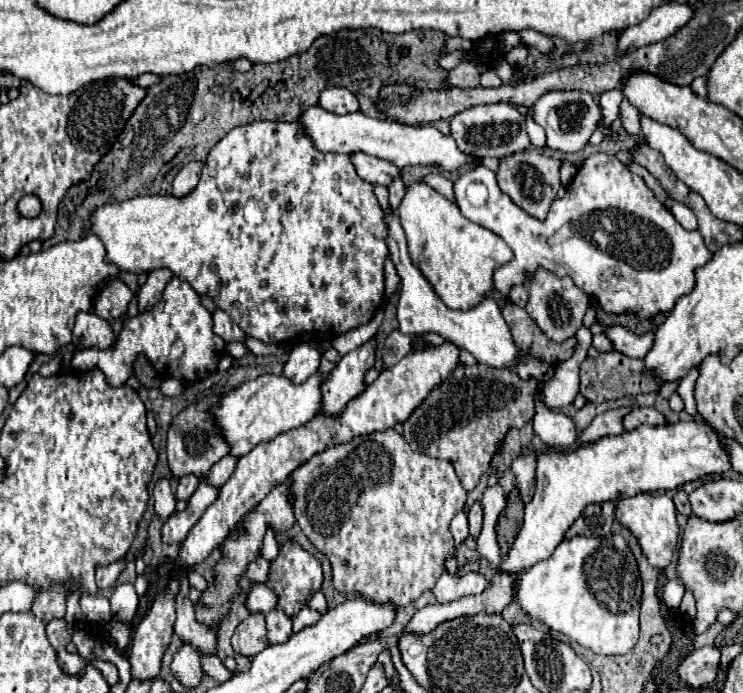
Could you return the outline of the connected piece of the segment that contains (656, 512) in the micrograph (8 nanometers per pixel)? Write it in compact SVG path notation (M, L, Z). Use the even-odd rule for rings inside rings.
M636 494L632 498L620 498L616 506L616 520L638 538L648 562L656 570L664 570L670 564L678 542L678 530L680 530L672 498L656 496L656 494Z

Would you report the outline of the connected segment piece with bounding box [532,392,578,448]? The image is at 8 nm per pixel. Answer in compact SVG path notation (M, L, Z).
M540 392L536 394L534 402L536 402L536 412L534 412L532 424L534 424L536 436L552 448L568 448L576 444L578 436L576 436L574 420L562 412L552 412L544 404L544 398Z

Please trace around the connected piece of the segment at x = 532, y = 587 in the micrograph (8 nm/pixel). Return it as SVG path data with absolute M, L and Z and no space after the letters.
M614 534L610 538L576 536L562 540L554 554L518 576L514 598L526 614L538 618L548 628L566 634L580 646L590 648L594 654L616 656L630 652L638 642L640 632L640 602L642 602L642 578L632 550L624 536Z

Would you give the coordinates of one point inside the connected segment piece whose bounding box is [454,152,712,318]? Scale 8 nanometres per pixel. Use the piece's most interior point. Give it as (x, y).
(646, 262)

